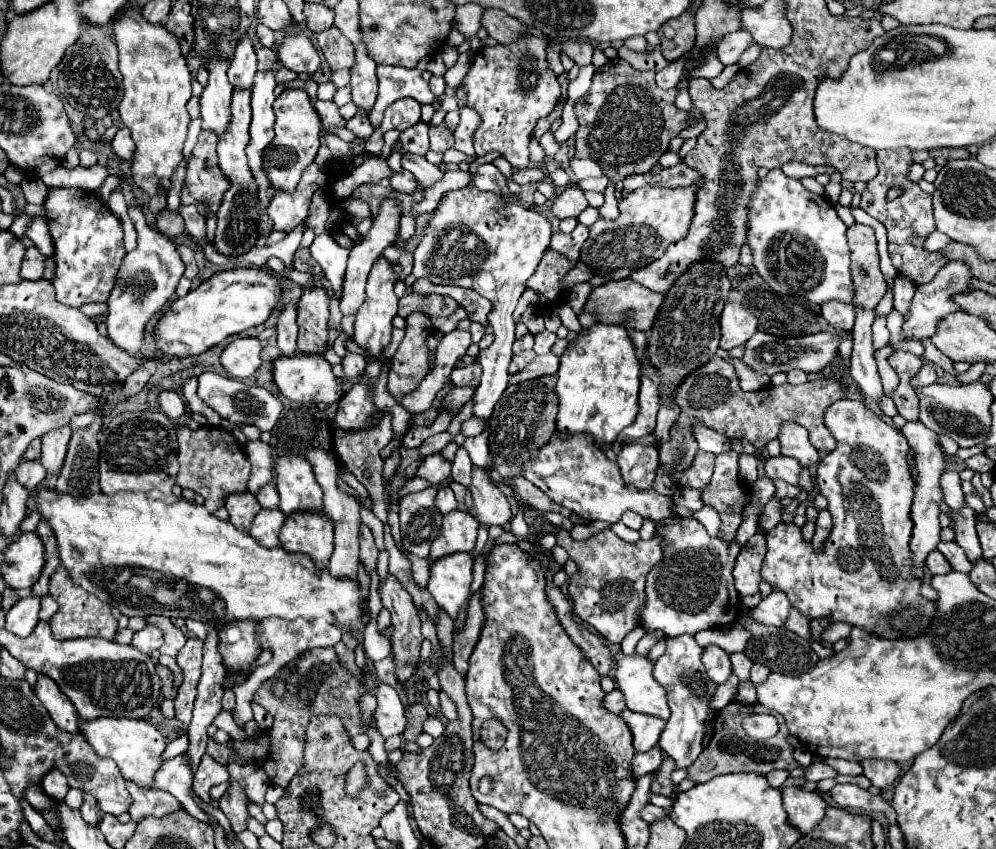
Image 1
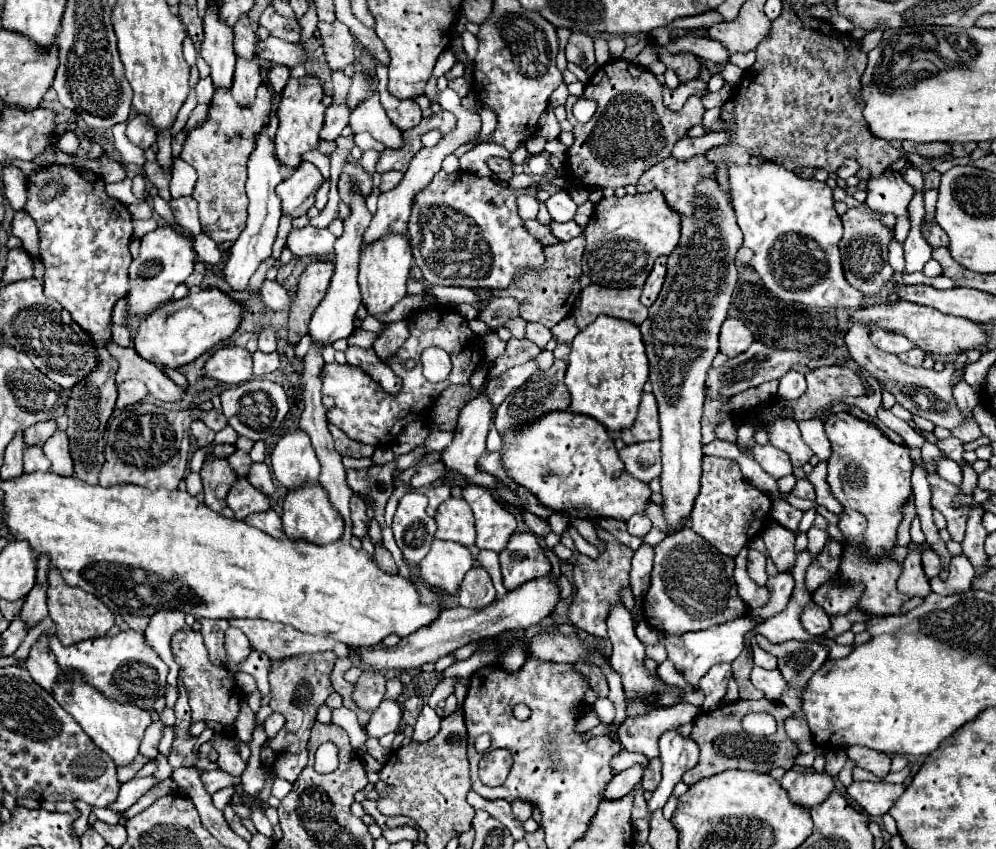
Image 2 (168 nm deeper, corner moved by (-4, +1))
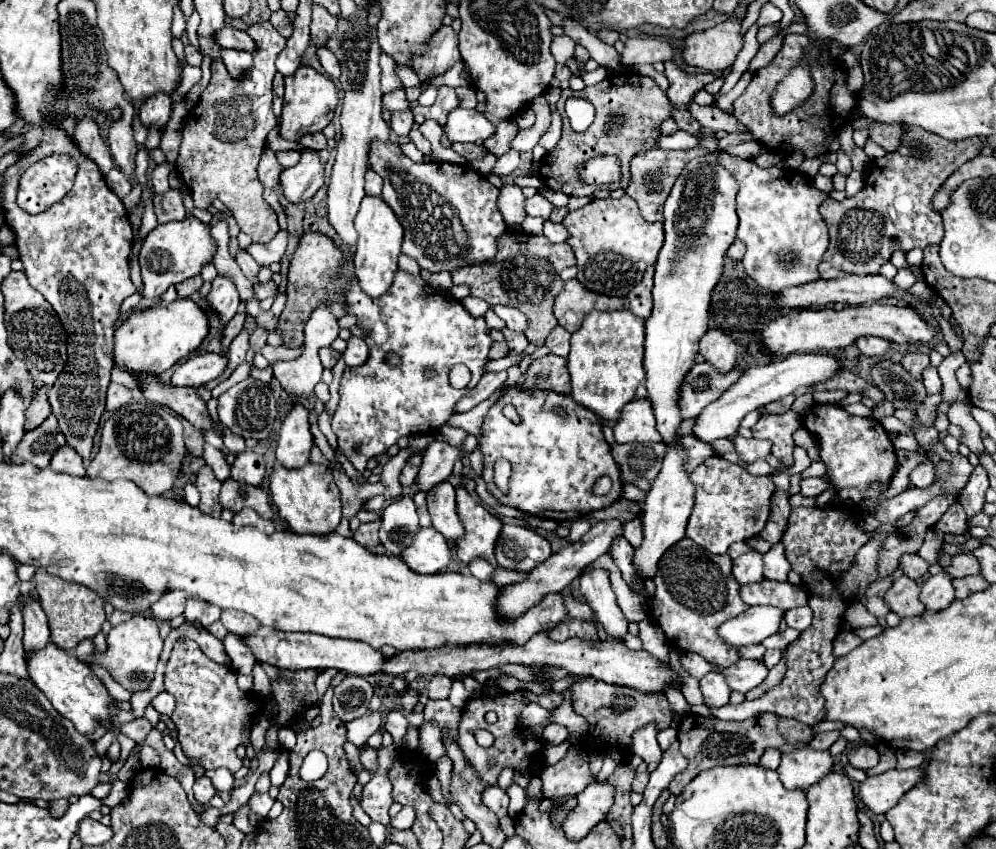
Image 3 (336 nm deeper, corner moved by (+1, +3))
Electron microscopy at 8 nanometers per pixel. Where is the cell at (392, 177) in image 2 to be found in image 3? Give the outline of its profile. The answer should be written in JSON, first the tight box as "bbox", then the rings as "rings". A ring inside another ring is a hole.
{"bbox":[365,170,383,196],"rings":[[[367,170],[367,174],[365,174],[365,194],[367,196],[381,196],[381,186],[383,186],[381,176]]]}

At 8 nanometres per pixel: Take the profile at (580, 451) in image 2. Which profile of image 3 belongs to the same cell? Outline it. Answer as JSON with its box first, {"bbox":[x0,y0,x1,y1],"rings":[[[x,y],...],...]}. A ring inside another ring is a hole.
{"bbox":[479,388,621,520],"rings":[[[511,388],[499,402],[495,402],[481,424],[479,450],[483,454],[483,474],[487,490],[497,502],[517,508],[521,512],[549,518],[549,520],[575,520],[591,514],[593,510],[607,508],[621,496],[619,466],[611,456],[611,448],[601,432],[601,420],[595,412],[575,404],[571,394],[553,390],[523,390]],[[513,404],[519,422],[503,416],[503,406]],[[505,458],[511,462],[509,492],[503,494],[493,482],[495,460]],[[609,476],[613,486],[609,494],[595,496],[591,492],[597,478]]]}

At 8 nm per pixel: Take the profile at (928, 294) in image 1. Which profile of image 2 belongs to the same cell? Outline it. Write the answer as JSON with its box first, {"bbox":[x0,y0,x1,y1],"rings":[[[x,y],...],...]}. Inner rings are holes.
{"bbox":[870,328,916,354],"rings":[[[876,328],[870,332],[870,340],[884,352],[890,354],[902,354],[908,352],[912,348],[916,348],[916,344],[912,340],[908,340],[904,334],[892,332],[892,330],[884,330],[884,328]]]}

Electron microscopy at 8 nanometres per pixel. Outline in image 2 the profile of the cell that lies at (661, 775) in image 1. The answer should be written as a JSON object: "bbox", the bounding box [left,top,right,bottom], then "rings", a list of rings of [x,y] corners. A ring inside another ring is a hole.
{"bbox":[642,758,662,792],"rings":[[[652,758],[652,760],[648,762],[648,766],[646,766],[646,772],[644,772],[644,784],[642,784],[644,790],[654,792],[656,786],[658,786],[658,782],[660,782],[660,778],[662,778],[660,758]]]}

